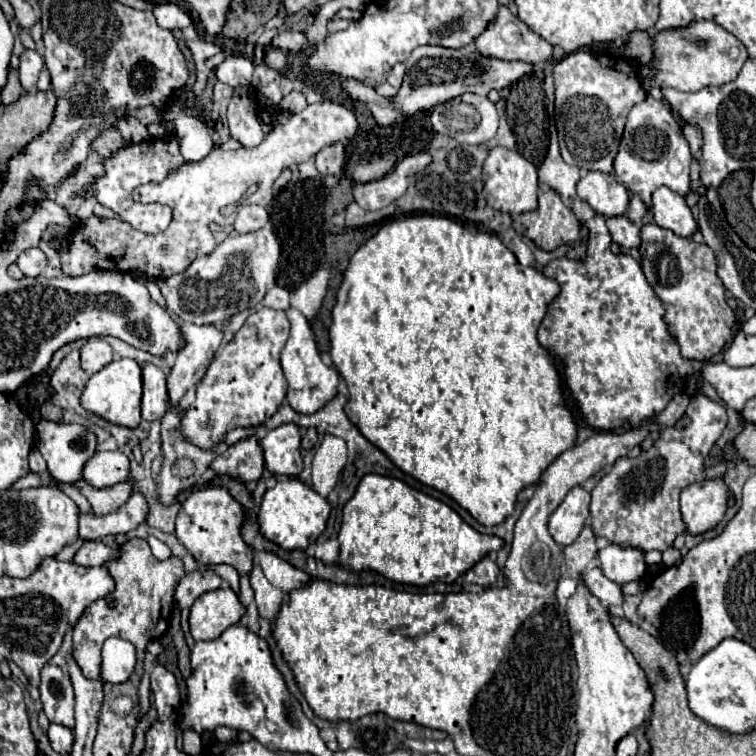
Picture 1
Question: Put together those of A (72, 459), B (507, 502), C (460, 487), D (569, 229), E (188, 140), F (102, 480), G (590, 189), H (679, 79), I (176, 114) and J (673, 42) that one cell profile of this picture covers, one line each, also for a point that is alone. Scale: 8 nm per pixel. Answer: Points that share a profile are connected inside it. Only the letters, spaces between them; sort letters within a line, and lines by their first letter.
A
B C
D
E I
F
G
H J

